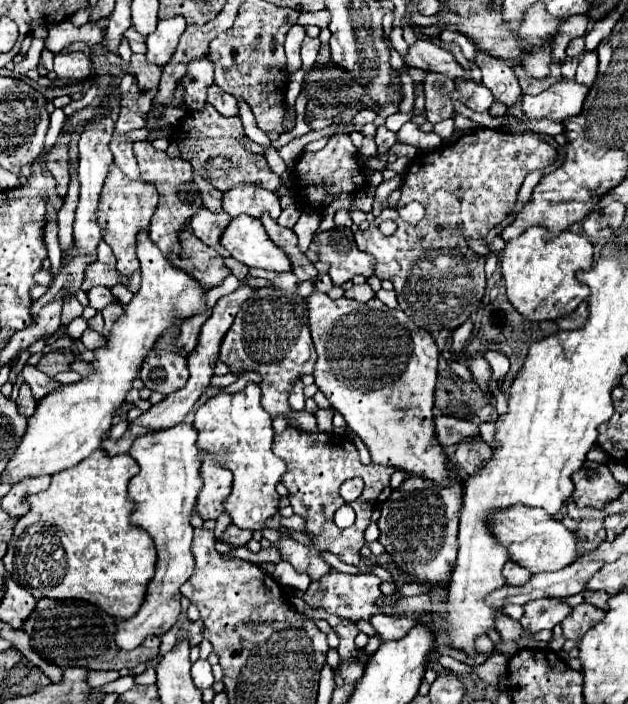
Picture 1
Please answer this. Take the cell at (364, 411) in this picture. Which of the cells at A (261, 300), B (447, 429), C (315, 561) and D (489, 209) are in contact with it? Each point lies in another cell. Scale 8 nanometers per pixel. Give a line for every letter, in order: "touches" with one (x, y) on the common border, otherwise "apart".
A: touches (311, 335)
B: touches (436, 431)
C: touches (384, 465)
D: touches (413, 321)

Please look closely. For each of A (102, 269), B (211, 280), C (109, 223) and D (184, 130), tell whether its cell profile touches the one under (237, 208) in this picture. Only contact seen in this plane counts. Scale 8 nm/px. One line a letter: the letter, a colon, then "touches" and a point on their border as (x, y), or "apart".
A: apart
B: apart
C: apart
D: touches (251, 182)

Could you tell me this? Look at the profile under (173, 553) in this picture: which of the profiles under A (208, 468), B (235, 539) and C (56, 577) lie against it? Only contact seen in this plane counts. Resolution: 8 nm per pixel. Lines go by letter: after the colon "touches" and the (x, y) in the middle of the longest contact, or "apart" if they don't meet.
A: touches (202, 482)
B: apart
C: touches (142, 530)

